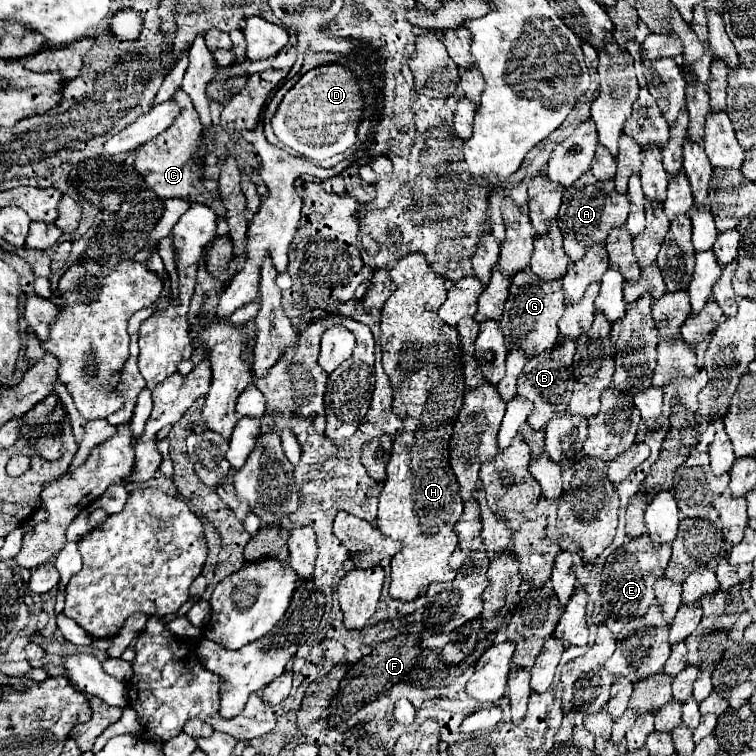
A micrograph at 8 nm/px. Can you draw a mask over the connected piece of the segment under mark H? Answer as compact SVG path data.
M410 253L400 259L394 269L390 269L390 279L396 283L396 291L388 297L380 315L380 345L382 345L382 367L388 373L392 395L394 395L394 413L404 421L404 429L394 437L392 455L386 465L388 477L384 489L380 493L380 509L378 509L378 529L402 543L402 549L392 557L392 581L390 595L398 601L414 601L424 595L434 581L452 581L456 577L448 559L458 547L458 537L454 533L454 525L458 523L464 501L460 495L460 487L456 483L456 475L452 467L448 467L448 441L452 437L452 425L456 423L458 411L464 399L464 375L460 373L460 339L458 329L448 327L448 323L440 321L438 307L446 301L448 289L446 279L432 271L426 257L422 253Z

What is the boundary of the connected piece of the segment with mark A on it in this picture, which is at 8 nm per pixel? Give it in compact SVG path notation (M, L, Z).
M592 171L584 173L584 177L580 177L580 181L576 181L576 185L572 185L572 189L564 189L562 205L558 211L558 223L564 233L564 249L566 249L568 257L572 261L578 261L590 245L604 243L608 233L614 227L624 225L624 221L628 217L628 209L630 209L628 197L616 193L612 179L600 181L592 175Z

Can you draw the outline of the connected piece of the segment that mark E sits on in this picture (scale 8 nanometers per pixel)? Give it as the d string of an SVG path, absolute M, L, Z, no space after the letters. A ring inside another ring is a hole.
M646 533L614 549L608 555L602 571L602 607L606 611L606 617L614 617L616 621L628 623L634 617L644 615L646 609L656 599L654 583L658 581L660 575L664 575L668 561L670 561L670 545L654 547L652 541L648 541Z

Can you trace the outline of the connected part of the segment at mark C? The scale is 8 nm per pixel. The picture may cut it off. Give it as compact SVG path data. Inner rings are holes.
M182 89L174 95L174 101L182 107L182 115L164 133L160 133L152 141L138 147L134 167L144 177L148 187L158 193L158 197L162 197L162 199L178 197L178 199L188 199L190 203L204 203L204 205L212 207L212 211L218 215L218 219L224 219L226 209L224 209L220 191L218 189L208 191L204 187L202 165L196 165L196 159L194 159L196 149L200 145L200 139L204 135L204 127L198 119L198 113L194 111L194 105L192 105L190 97Z

